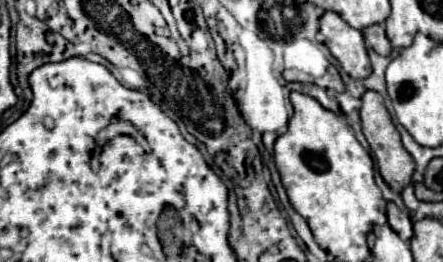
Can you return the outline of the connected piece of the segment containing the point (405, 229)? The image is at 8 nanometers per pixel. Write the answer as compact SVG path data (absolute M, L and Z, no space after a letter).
M388 202L388 224L396 230L402 240L410 240L413 236L413 222L406 212L402 212L394 202Z

